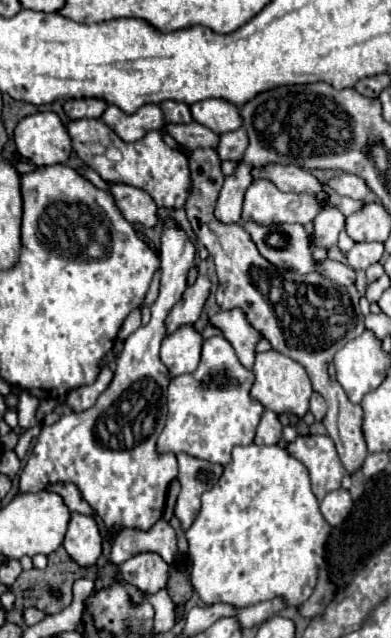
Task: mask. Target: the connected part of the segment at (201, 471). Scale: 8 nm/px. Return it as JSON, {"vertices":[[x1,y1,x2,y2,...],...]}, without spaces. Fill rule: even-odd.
{"vertices":[[183,452,177,454,177,460,179,460,181,492,175,504,175,516,181,520,181,526,187,530,201,508,201,494,213,488,213,484,217,484,223,466]]}

